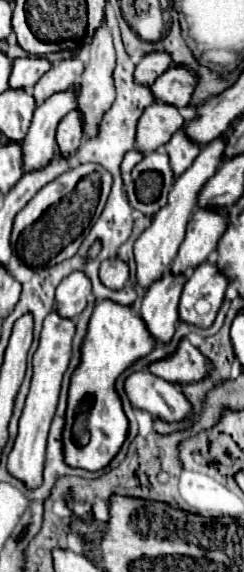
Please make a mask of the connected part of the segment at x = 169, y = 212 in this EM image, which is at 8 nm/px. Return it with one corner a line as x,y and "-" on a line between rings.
221,136
221,140
213,140
213,144
205,144
205,148
201,148
195,162
175,180
173,190
169,192
169,204
155,214
155,220
151,222
151,226
137,238
137,242
135,242
137,284
141,284
145,290
149,288
151,282
159,280
165,272
169,272
173,258
177,256
179,244
183,242
189,216
197,206
197,196
201,194
201,188
215,176
215,172
223,160
225,160
225,136

